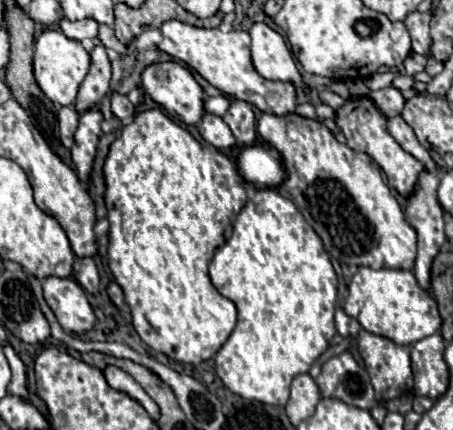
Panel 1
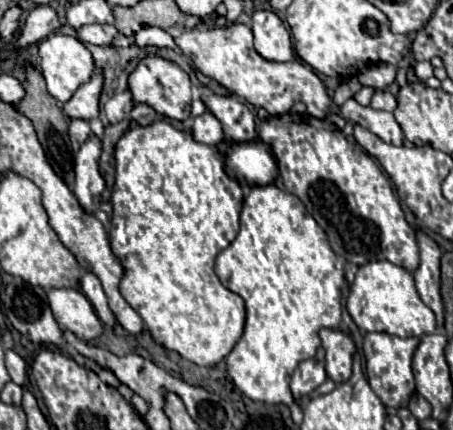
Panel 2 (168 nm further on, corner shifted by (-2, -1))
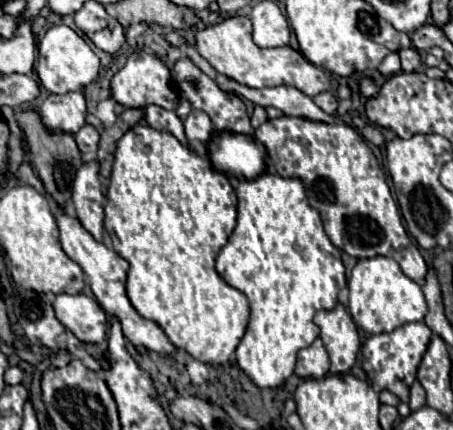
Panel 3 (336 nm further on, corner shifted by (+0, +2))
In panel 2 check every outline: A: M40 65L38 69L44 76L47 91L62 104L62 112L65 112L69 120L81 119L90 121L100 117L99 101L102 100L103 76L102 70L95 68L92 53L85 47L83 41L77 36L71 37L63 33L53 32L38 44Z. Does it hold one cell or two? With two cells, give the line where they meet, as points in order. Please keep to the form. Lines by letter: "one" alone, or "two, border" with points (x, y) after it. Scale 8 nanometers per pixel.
A: two, border (95, 68), (91, 77), (63, 104)

